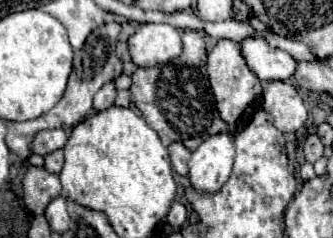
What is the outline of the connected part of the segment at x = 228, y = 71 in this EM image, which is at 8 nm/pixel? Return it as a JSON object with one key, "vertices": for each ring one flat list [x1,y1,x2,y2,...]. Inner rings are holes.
{"vertices":[[221,39,209,53,207,59,207,73,209,73,209,83,213,89,213,95,217,99,217,109,219,115,225,123,233,125,241,113,247,109,247,105,261,95,261,81,255,77,255,73,249,69,243,53,241,53,241,45,237,41,231,39]]}

